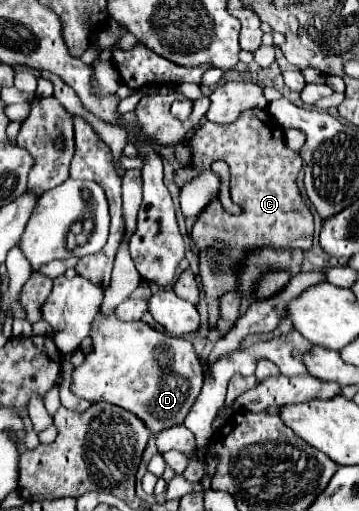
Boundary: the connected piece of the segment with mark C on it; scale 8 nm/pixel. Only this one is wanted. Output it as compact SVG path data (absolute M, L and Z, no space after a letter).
M248 109L244 111L236 123L220 125L206 121L190 139L190 147L194 151L194 169L178 169L176 185L184 183L184 179L192 179L198 169L210 169L212 161L226 161L230 171L238 175L234 185L234 203L242 207L238 217L228 215L220 201L212 203L208 211L200 213L192 239L200 253L200 277L206 291L210 325L216 325L220 315L220 297L226 291L236 289L236 271L240 267L242 257L250 247L298 247L302 251L312 249L314 221L308 205L302 201L296 177L302 169L302 157L284 147L284 129L272 119L268 111Z

